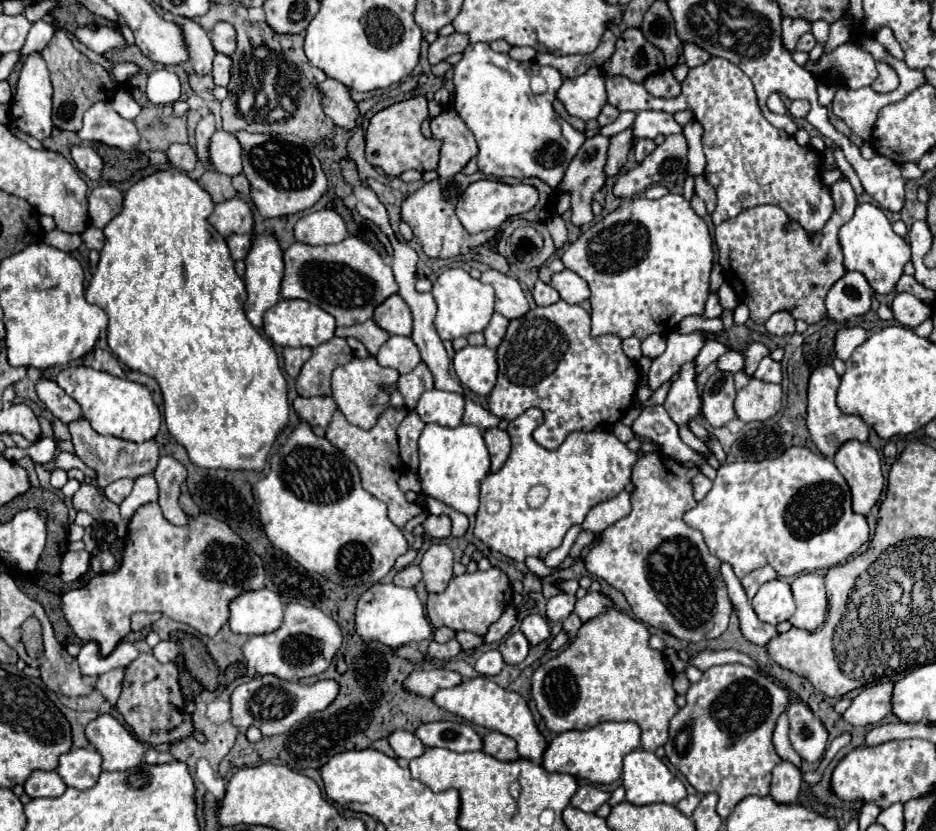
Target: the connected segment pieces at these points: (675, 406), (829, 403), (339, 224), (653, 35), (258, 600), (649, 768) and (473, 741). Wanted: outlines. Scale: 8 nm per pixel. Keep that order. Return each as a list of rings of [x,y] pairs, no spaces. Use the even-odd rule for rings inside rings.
[[[686,363],[680,369],[680,379],[672,383],[664,409],[678,425],[686,425],[690,419],[700,417],[700,395],[696,389],[694,363]]]
[[[820,365],[816,369],[812,369],[810,373],[810,383],[808,383],[808,431],[812,441],[816,443],[816,447],[820,449],[820,453],[826,459],[832,459],[834,453],[838,451],[838,447],[850,439],[858,439],[862,443],[868,441],[868,425],[858,417],[858,415],[848,415],[842,413],[836,405],[836,391],[840,385],[840,377],[836,375],[836,371],[830,365]]]
[[[322,209],[308,213],[298,219],[294,227],[296,241],[306,245],[328,245],[346,239],[348,231],[342,217],[332,209]]]
[[[658,1],[646,11],[640,31],[654,47],[660,47],[660,51],[664,51],[666,67],[668,69],[674,67],[678,61],[678,55],[682,53],[682,41],[676,37],[674,19],[666,3]]]
[[[270,589],[250,591],[230,603],[230,629],[242,635],[272,633],[282,625],[284,605]]]
[[[634,749],[624,757],[622,773],[626,801],[632,805],[668,803],[676,805],[686,797],[684,783],[650,751]]]
[[[436,721],[418,727],[416,735],[426,747],[444,747],[450,751],[482,751],[480,735],[464,723],[450,723],[450,721]]]

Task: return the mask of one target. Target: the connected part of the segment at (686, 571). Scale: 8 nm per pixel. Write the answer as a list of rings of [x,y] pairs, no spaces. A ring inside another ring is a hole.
[[[644,443],[638,451],[638,457],[640,459],[632,471],[632,483],[636,487],[636,491],[632,493],[632,513],[610,525],[602,533],[602,541],[584,559],[586,569],[622,591],[636,619],[650,623],[652,627],[662,629],[664,633],[670,633],[682,641],[696,643],[702,639],[716,639],[726,631],[732,613],[732,603],[720,575],[722,561],[710,555],[702,533],[682,521],[684,513],[698,505],[692,497],[690,483],[698,469],[686,469],[674,459],[660,455],[660,447],[656,443]]]

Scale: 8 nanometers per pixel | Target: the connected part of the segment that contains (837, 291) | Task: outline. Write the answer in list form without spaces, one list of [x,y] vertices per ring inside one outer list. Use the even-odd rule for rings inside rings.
[[[848,271],[838,279],[826,297],[828,317],[834,321],[848,321],[850,317],[862,317],[870,309],[872,287],[862,273]]]

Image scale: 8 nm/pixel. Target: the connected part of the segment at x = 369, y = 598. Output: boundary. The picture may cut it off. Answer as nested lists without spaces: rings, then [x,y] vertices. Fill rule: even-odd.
[[[376,583],[356,603],[356,633],[364,643],[378,641],[386,647],[398,649],[402,645],[428,639],[432,629],[426,619],[424,605],[420,603],[414,589],[398,587],[394,583]]]

